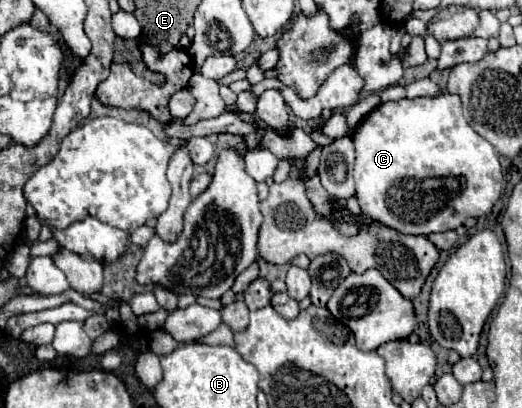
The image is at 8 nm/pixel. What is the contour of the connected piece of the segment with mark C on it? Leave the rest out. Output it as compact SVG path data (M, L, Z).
M443 90L439 96L433 96L433 98L403 98L403 100L397 100L397 102L385 102L381 106L377 106L367 118L363 118L363 122L355 128L353 132L353 144L355 144L355 154L357 154L357 160L355 160L355 170L353 170L353 178L355 178L355 184L357 184L357 200L359 200L359 206L361 206L361 212L367 214L369 218L389 226L389 228L395 228L403 234L433 234L433 232L445 232L445 230L455 230L459 228L467 218L479 218L483 214L489 214L493 204L499 200L501 196L501 188L503 188L503 172L501 172L501 164L499 164L499 154L495 152L493 144L487 142L483 136L479 136L463 118L463 112L461 112L461 98L457 94L451 94L447 90Z

